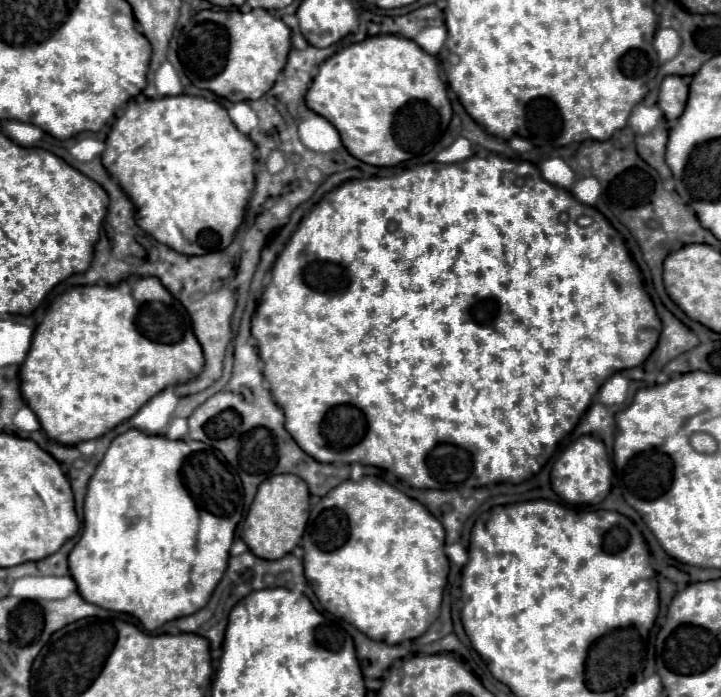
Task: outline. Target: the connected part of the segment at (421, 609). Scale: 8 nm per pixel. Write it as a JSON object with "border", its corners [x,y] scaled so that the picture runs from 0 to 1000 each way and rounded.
{"border":[[[506,683],[498,692],[479,689],[456,703],[456,709],[431,729],[417,783],[423,789],[423,826],[442,867],[512,915],[534,924],[553,924],[562,915],[584,912],[606,890],[623,824],[623,803],[614,792],[617,760],[587,723],[540,697],[534,689]]]}

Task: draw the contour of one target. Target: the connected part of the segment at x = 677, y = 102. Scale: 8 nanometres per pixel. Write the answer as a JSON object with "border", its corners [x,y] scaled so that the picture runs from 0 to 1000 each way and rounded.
{"border":[[[925,109],[914,126],[911,152],[917,155],[920,166],[933,175],[945,166],[953,146],[953,115],[945,109]]]}

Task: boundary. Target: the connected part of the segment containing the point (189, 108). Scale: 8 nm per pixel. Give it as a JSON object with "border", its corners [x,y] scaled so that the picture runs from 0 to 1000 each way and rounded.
{"border":[[[251,135],[198,146],[184,143],[179,149],[193,152],[179,152],[154,184],[140,230],[148,247],[165,258],[168,270],[184,287],[190,298],[190,321],[218,347],[251,364],[279,367],[287,362],[312,359],[323,344],[326,330],[337,319],[337,298],[354,267],[348,224],[354,207],[345,201],[345,195],[326,184],[307,149],[284,141]]]}

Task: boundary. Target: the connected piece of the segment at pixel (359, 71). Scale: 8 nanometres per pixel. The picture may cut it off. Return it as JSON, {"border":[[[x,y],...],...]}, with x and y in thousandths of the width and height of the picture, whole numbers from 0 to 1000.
{"border":[[[534,49],[492,60],[473,75],[454,83],[423,135],[426,152],[442,166],[454,169],[473,192],[476,209],[495,230],[515,238],[551,238],[562,230],[595,218],[617,192],[626,172],[626,146],[620,141],[617,118],[609,109],[606,86],[589,77],[573,57]]]}

